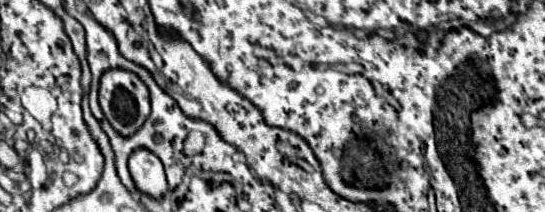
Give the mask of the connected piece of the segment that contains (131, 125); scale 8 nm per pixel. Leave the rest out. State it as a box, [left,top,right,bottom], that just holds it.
[99,71,151,137]

